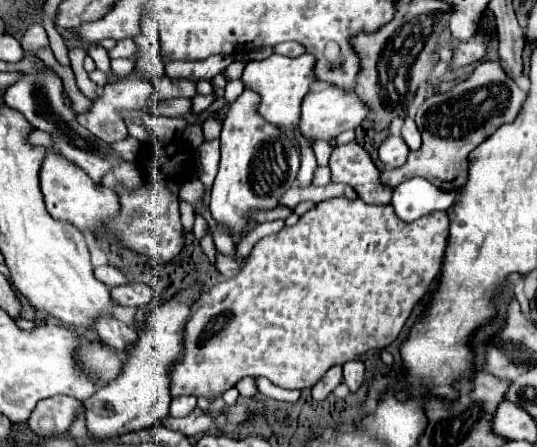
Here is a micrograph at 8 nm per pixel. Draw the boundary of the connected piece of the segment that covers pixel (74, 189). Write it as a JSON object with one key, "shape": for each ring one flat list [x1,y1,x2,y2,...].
{"shape":[[48,152,44,158,42,170,40,170,40,188,46,200,48,212,54,218,70,222,80,230,94,232,96,228,102,226,106,218,114,218,120,210,114,190,92,182,92,178,84,170,78,170,74,162,68,162,64,156,56,152]]}

